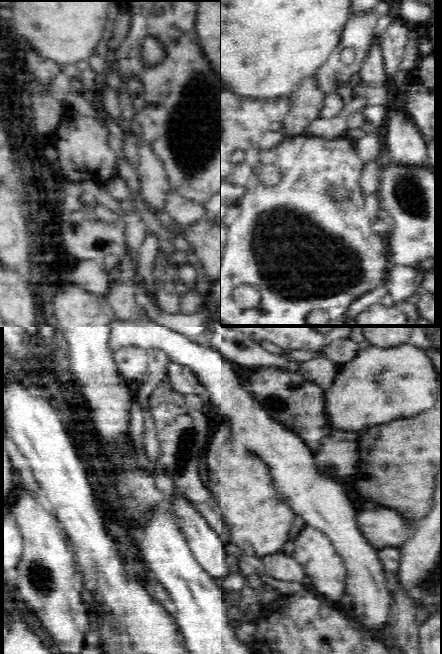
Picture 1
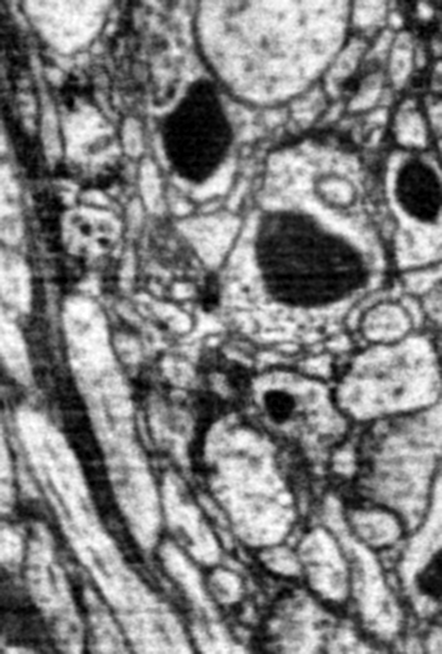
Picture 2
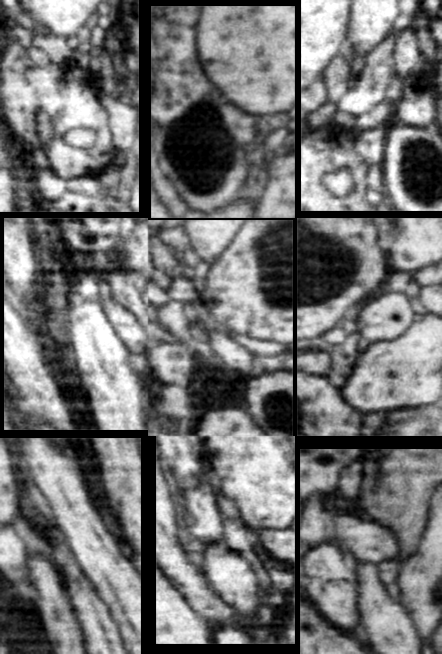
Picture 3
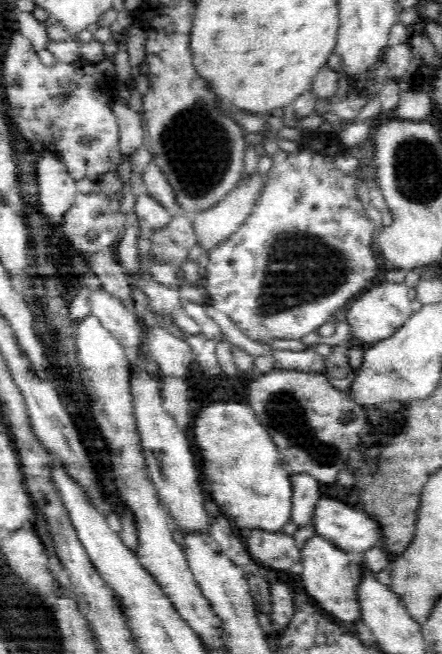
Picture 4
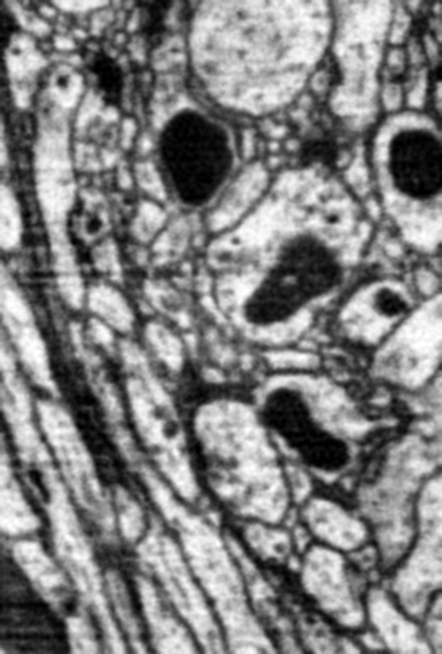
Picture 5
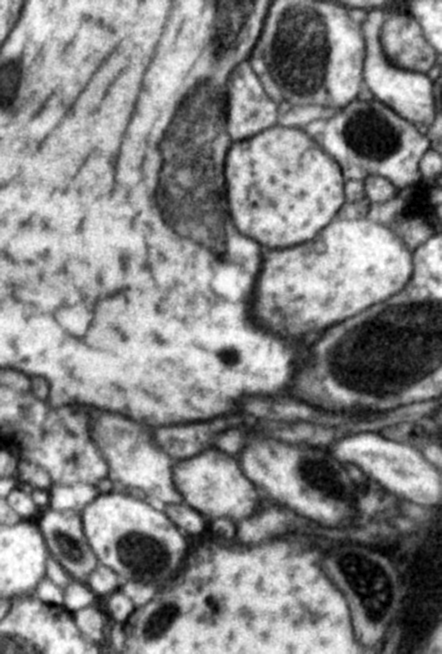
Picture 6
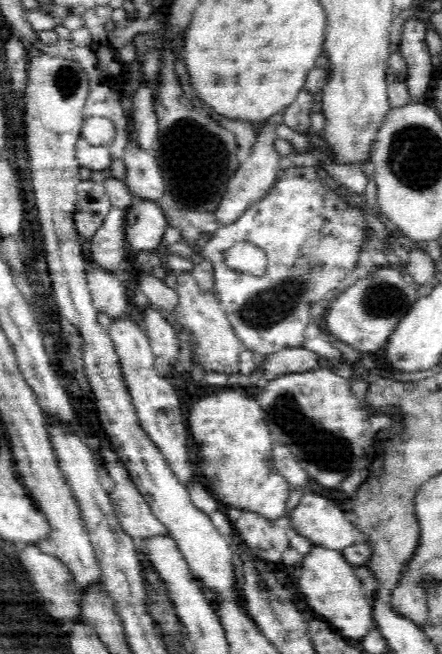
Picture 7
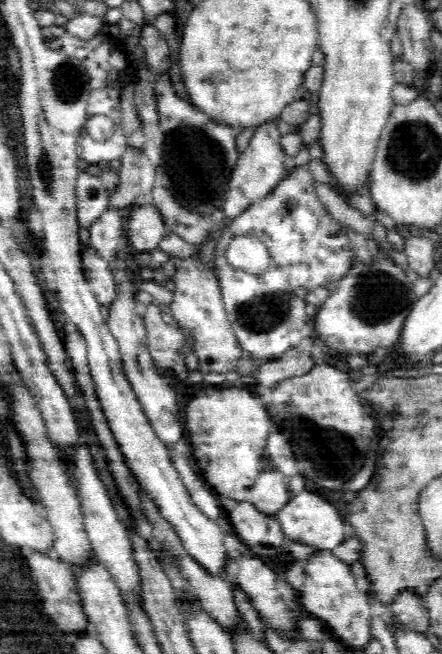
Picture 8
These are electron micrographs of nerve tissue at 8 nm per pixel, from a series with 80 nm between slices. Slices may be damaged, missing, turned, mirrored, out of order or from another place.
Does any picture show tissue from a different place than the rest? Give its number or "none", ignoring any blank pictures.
6

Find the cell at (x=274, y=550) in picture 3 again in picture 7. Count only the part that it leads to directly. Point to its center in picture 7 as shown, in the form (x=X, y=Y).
(x=265, y=539)

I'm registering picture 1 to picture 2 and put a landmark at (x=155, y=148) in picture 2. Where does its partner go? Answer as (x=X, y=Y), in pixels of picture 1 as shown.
(x=153, y=150)

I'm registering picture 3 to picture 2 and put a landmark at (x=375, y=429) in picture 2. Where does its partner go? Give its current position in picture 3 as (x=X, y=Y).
(x=377, y=429)

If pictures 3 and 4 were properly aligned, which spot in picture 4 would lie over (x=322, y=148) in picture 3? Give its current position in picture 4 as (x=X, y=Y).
(x=316, y=155)

